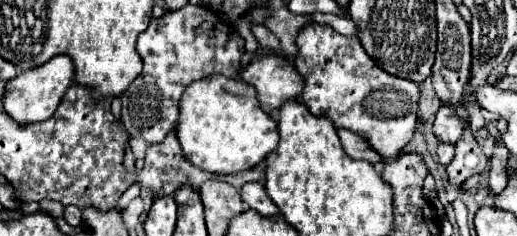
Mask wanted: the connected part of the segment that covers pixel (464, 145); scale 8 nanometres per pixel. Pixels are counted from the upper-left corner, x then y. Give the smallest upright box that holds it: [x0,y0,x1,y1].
[446,127,488,187]

